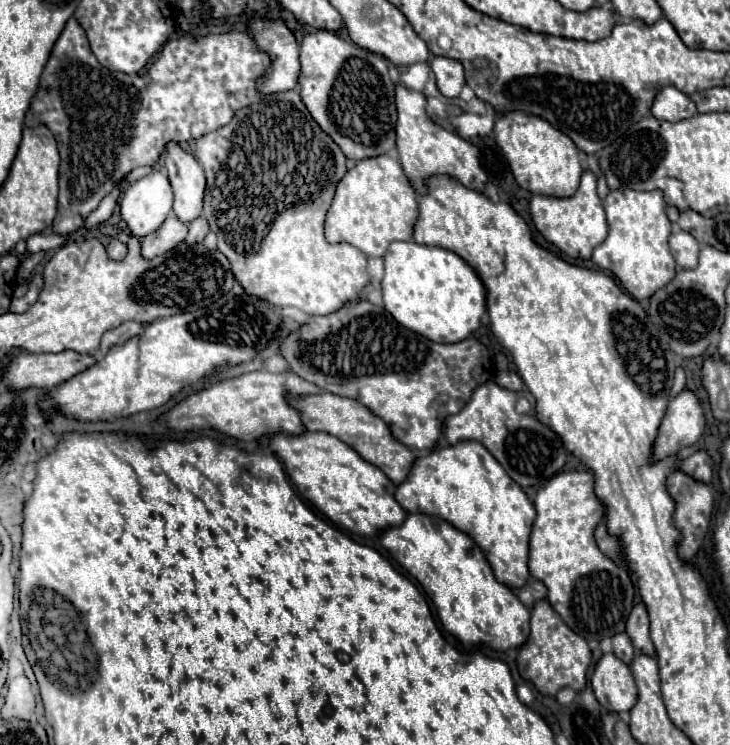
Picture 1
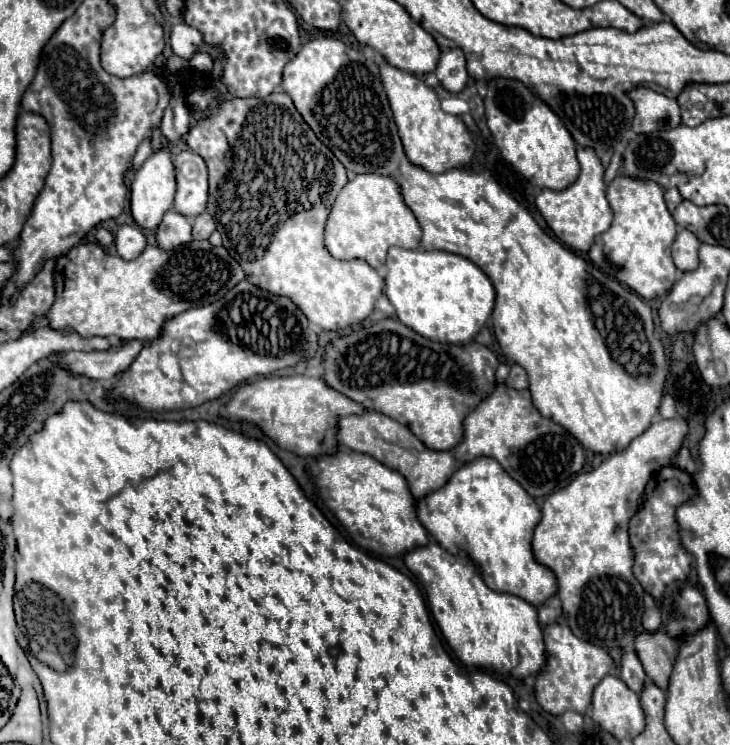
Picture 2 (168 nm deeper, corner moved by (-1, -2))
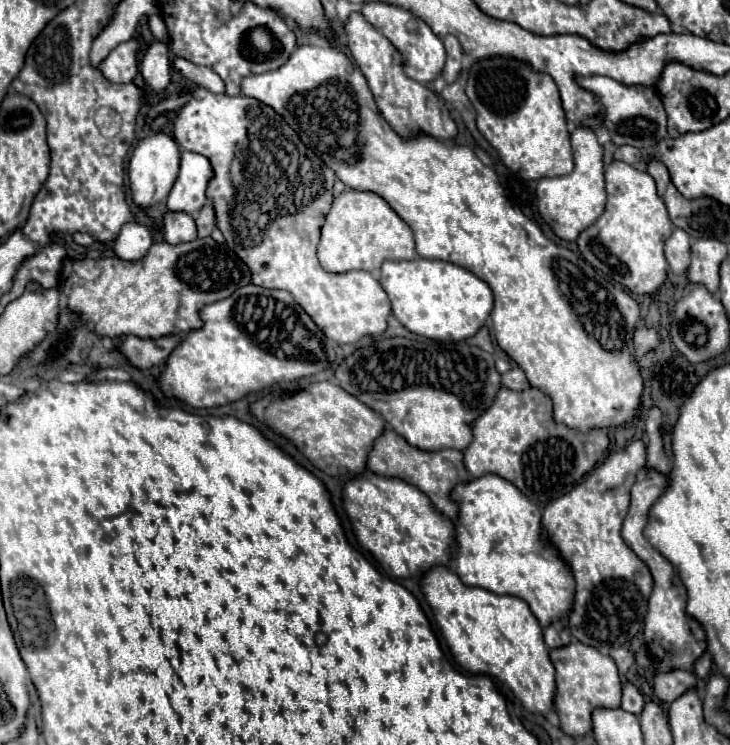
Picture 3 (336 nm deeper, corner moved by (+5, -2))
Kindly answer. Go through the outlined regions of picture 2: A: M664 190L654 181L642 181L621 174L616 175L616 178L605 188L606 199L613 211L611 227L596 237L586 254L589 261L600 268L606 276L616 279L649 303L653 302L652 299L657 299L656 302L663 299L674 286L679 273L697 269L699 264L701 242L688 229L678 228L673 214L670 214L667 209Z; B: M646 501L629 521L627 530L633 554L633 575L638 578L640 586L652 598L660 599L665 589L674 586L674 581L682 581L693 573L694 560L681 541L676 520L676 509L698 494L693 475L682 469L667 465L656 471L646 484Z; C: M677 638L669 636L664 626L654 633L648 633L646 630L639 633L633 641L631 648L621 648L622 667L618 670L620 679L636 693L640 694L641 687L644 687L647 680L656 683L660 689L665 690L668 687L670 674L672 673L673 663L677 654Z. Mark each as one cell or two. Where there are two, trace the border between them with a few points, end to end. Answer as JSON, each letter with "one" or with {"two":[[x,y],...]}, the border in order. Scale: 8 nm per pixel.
{"A":{"two":[[678,228],[670,247],[671,260],[678,273]]},"B":"one","C":{"two":[[632,647],[643,671],[649,679]]}}

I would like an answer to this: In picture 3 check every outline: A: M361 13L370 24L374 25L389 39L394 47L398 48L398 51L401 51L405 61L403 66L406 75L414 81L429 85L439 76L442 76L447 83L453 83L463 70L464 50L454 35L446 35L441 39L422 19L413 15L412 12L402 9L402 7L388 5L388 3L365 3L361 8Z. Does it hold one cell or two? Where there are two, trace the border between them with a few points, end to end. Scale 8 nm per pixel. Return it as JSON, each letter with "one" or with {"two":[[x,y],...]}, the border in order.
{"A":{"two":[[442,39],[446,57],[441,75]]}}

